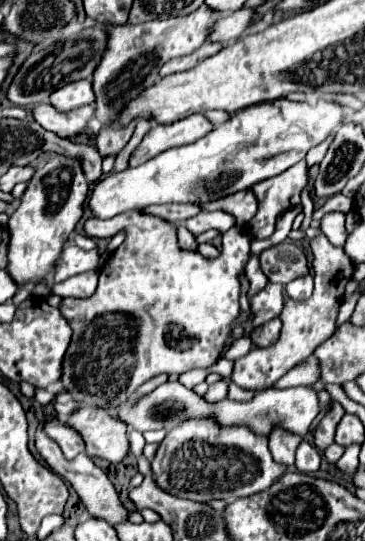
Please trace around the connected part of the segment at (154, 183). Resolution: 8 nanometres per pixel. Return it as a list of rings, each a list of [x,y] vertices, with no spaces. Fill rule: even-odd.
[[[276,99],[246,107],[196,143],[168,149],[140,167],[110,173],[96,183],[88,205],[96,217],[110,219],[124,211],[164,203],[192,203],[202,207],[220,197],[252,189],[252,185],[284,173],[302,161],[312,147],[320,145],[342,123],[342,109],[330,99],[320,99],[318,105]]]

